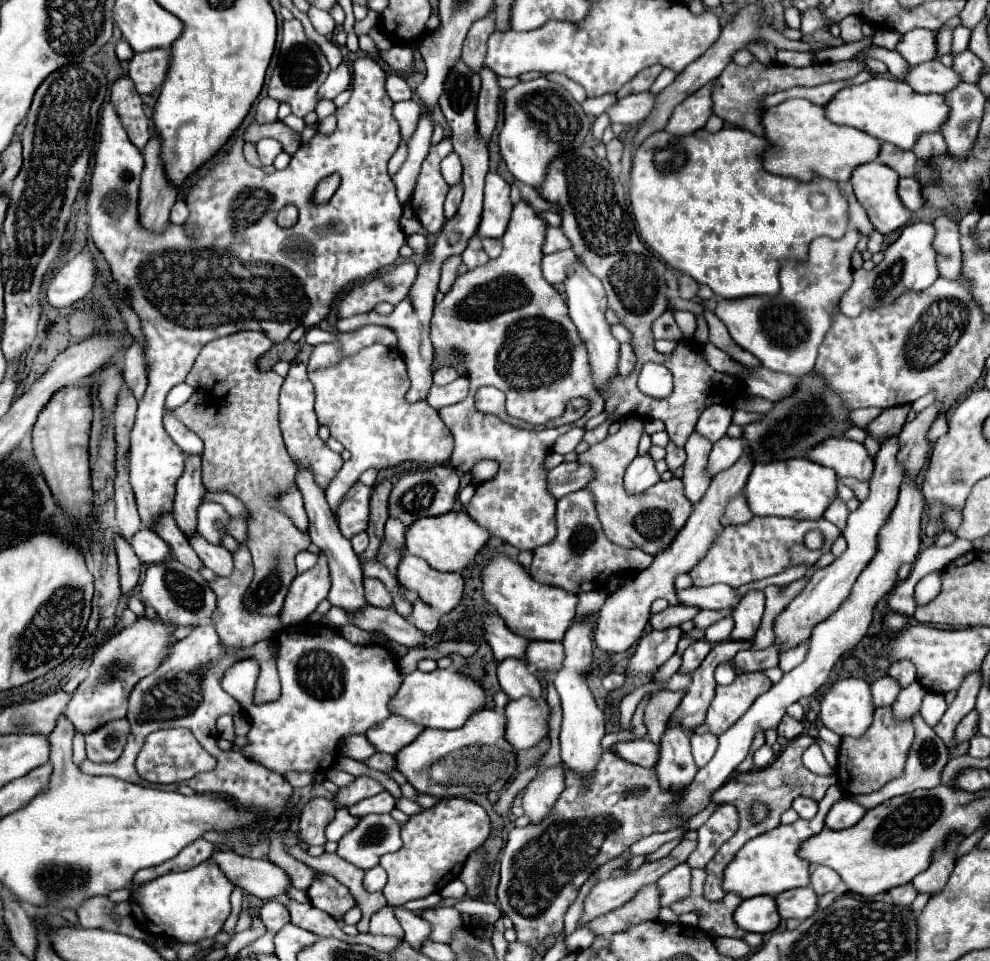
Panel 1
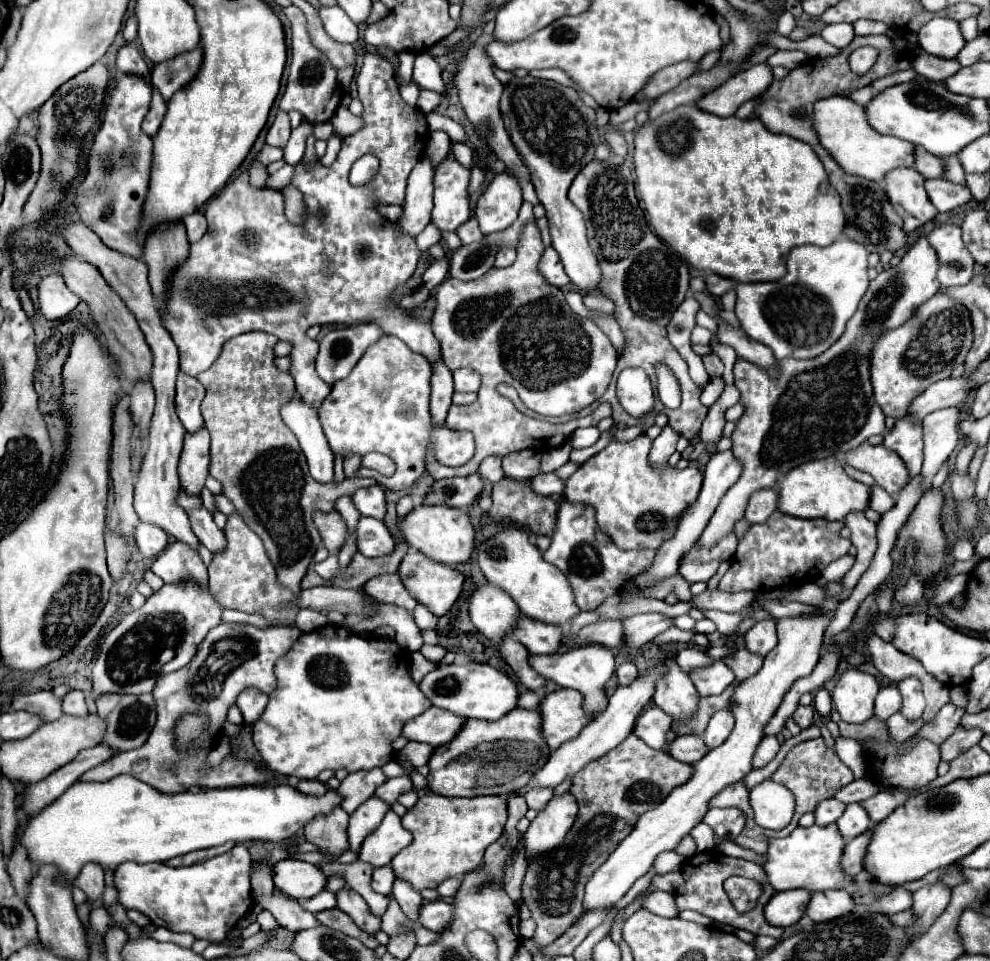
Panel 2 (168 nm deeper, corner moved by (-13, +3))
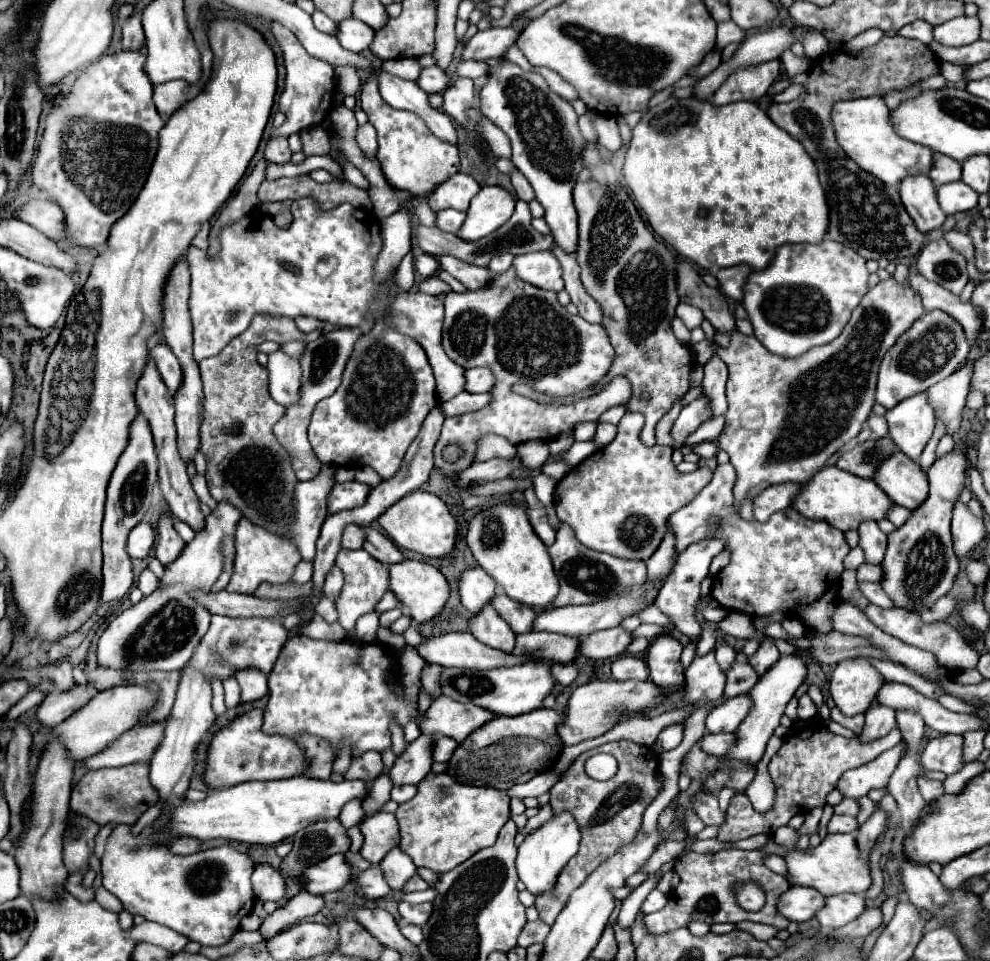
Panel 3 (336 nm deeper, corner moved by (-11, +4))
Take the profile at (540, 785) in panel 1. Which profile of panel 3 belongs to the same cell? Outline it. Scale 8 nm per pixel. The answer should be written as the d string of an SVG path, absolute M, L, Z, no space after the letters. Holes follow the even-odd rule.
M568 813L554 815L546 825L538 827L524 839L524 843L518 847L516 871L520 881L532 895L540 895L554 889L560 869L564 869L564 865L578 853L578 841L580 841L580 831L576 827L576 821Z

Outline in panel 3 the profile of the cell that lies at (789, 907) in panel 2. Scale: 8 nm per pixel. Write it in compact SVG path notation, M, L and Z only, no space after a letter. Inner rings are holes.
M792 885L778 901L778 911L790 921L810 921L822 907L826 897L812 887Z

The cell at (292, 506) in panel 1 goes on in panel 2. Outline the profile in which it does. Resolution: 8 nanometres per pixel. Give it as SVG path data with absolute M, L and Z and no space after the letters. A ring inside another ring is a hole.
M320 512L314 514L314 526L322 536L322 544L330 554L336 554L346 538L344 520L336 512Z

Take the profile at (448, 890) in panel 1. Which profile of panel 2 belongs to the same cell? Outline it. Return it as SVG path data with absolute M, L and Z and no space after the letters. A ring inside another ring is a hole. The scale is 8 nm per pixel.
M448 878L448 880L444 880L436 890L440 892L440 896L444 896L444 898L452 898L456 892L458 892L458 886L460 886L460 878Z

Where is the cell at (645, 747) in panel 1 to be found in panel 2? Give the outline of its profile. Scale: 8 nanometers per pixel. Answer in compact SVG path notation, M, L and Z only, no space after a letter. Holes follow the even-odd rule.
M686 734L686 736L676 736L672 742L666 744L664 748L674 760L678 762L686 762L686 764L694 764L698 762L706 752L706 744L700 736L694 734Z

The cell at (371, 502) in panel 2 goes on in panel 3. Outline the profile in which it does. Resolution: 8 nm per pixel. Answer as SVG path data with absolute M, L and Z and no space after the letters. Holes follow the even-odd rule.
M358 481L334 485L330 489L330 495L328 495L328 513L332 515L332 513L342 511L342 509L358 507L366 501L368 493L370 493L370 487L364 483L358 483Z

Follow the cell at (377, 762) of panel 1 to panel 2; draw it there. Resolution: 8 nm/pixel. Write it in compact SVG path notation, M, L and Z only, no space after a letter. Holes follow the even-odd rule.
M408 742L400 752L398 752L398 762L408 762L414 768L424 766L432 754L432 746L420 744L420 742Z

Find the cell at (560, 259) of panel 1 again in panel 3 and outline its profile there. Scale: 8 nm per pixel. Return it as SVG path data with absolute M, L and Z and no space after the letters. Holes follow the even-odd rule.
M552 251L514 255L512 267L522 281L526 281L534 287L556 291L556 293L564 289L562 267L560 267L558 259L552 255Z

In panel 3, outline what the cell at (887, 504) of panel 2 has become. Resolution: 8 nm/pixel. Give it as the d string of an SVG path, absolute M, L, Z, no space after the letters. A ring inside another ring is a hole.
M892 505L892 509L888 511L888 519L896 525L896 527L902 527L910 517L910 511L904 509L904 507L898 507L898 505Z

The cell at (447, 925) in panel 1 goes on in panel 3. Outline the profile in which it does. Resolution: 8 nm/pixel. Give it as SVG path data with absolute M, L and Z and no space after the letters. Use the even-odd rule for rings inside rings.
M400 903L398 913L404 923L412 925L424 925L432 913L432 903L422 903L422 905L410 905L410 903Z

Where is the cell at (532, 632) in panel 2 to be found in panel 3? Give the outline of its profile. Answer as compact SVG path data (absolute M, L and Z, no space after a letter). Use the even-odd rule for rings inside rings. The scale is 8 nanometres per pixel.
M498 593L490 601L490 605L500 613L500 617L512 627L514 633L526 633L532 629L532 619L536 617L536 611L528 609L528 605L520 605L504 593Z

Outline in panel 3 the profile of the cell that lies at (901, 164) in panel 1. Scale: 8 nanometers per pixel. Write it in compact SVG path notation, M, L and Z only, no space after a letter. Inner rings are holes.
M934 153L934 165L928 175L936 185L944 185L948 181L960 181L962 165L958 161L954 161L952 157L946 157L942 153Z

